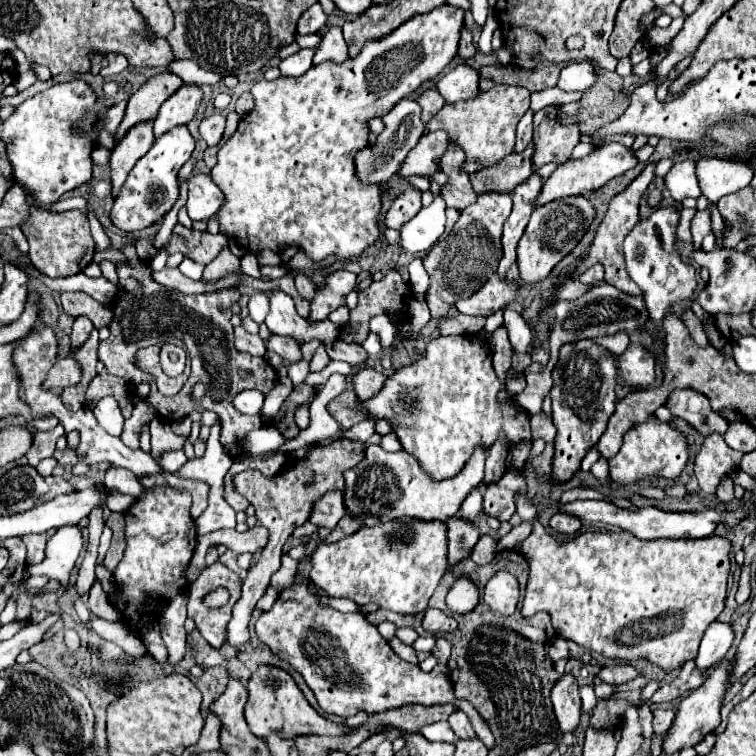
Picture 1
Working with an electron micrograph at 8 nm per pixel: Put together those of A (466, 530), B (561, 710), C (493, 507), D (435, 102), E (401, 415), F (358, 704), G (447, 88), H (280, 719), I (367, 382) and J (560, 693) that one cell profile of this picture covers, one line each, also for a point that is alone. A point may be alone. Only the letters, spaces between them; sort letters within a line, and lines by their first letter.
A
B J
C
D
E
F
G
H
I

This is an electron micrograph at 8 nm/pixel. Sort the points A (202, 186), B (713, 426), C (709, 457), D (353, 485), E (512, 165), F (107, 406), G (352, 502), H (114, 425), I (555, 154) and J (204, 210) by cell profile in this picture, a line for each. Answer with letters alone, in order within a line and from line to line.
A J
B
C
D G
E
F H
I

